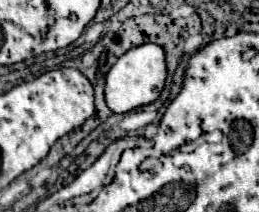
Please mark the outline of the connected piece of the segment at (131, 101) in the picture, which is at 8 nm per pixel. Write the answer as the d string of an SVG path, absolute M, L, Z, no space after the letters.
M145 43L135 49L129 49L125 55L117 59L117 63L107 73L105 85L105 99L113 113L127 113L141 105L153 103L159 99L167 79L167 65L165 65L165 51L157 43Z

